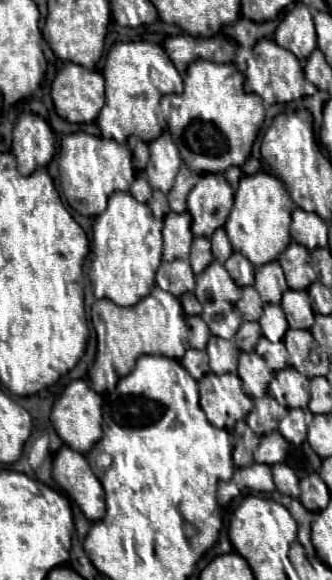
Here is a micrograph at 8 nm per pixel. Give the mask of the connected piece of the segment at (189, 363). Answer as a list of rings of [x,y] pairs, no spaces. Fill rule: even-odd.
[[[187,349],[187,353],[181,359],[181,365],[189,371],[189,375],[193,379],[201,379],[205,373],[209,373],[209,365],[207,365],[207,353],[199,351],[199,349]]]

